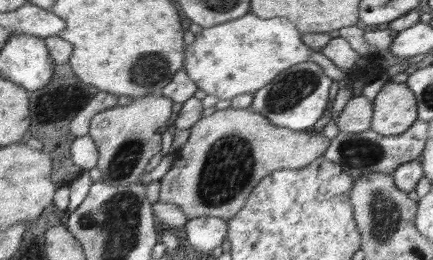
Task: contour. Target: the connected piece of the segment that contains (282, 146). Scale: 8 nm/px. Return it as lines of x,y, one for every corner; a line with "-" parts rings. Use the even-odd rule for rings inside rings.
229,107
218,110
198,120
189,129
189,138
178,150
179,154
173,162
173,167
159,180
161,189
158,201
176,204
189,219
206,216
228,221
243,208
259,180
281,169
298,169
310,165
323,156
329,146
329,138
319,136
319,132
295,131
277,126
250,108

